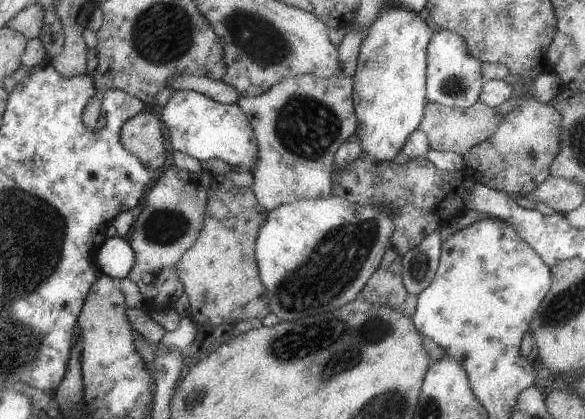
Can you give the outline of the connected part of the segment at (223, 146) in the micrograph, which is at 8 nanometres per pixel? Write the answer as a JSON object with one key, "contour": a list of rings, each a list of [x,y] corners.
{"contour":[[[175,90],[175,94],[157,112],[159,113],[159,120],[169,130],[169,144],[174,151],[181,152],[181,154],[185,154],[199,163],[215,158],[222,160],[230,167],[244,166],[248,168],[247,172],[253,172],[259,152],[258,142],[245,112],[237,107],[235,102],[223,104],[193,90]]]}

